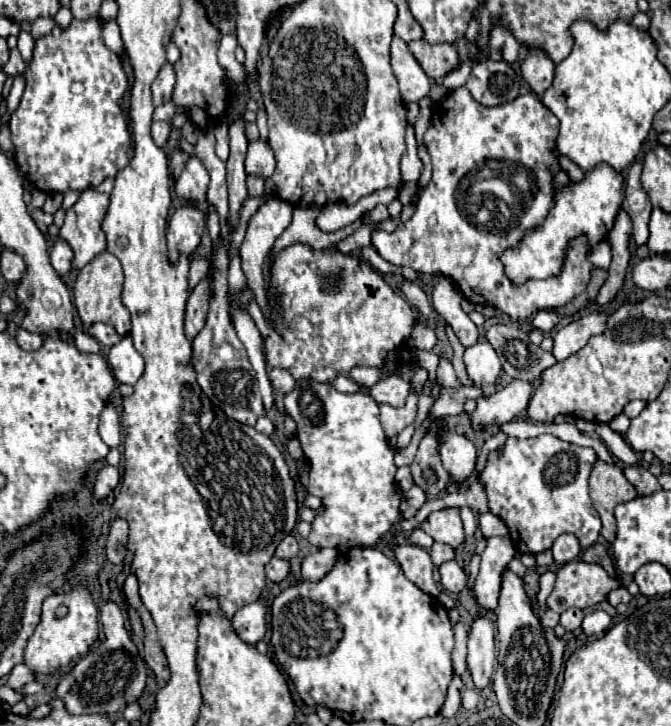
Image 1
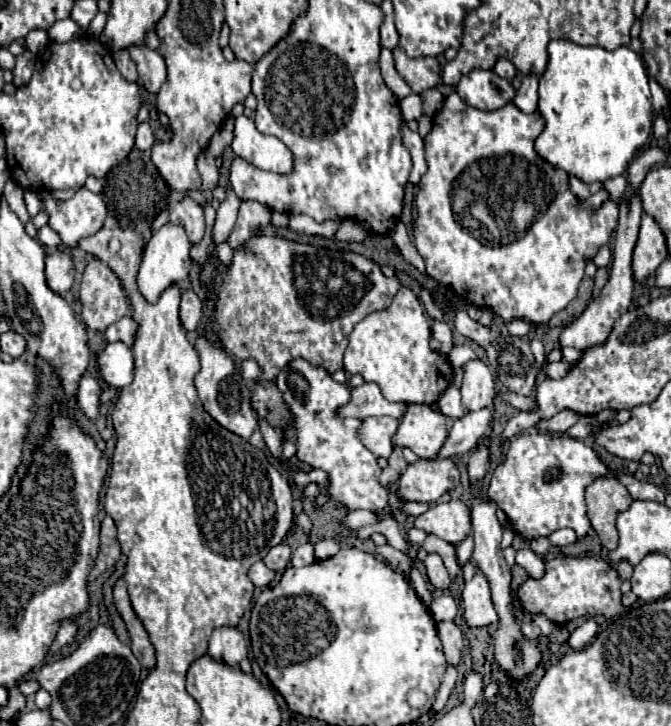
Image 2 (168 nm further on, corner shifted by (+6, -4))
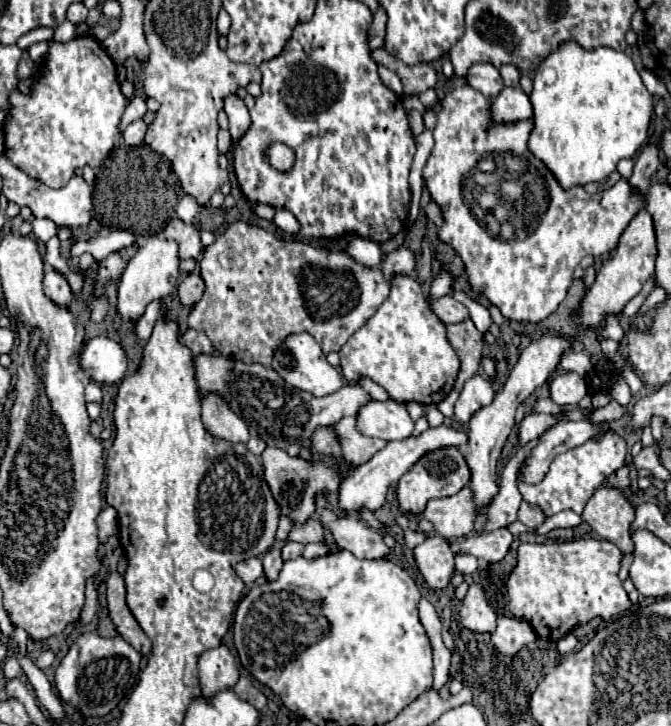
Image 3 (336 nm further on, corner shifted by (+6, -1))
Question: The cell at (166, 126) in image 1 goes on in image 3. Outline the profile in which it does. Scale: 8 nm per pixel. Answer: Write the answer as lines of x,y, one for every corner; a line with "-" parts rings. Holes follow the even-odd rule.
136,119
134,123
130,123
130,125
124,129
124,143
130,145
130,147
142,145
144,135
146,135
146,129
148,129
148,125
144,123
144,119

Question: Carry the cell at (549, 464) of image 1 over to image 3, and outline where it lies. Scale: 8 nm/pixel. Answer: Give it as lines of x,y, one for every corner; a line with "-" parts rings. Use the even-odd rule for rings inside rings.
604,431
596,439
586,441
584,445
574,447
562,455
556,455
548,473
540,483
528,483
518,477
518,491
522,493
524,501
530,503
532,507
538,507
544,513
544,517
552,517
566,509
572,509
574,513
582,515
586,501
604,483
606,477
624,467
624,459
626,459
626,441
614,431

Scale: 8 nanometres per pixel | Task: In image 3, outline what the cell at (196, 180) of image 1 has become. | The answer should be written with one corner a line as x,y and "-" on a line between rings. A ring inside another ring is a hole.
178,217
168,221
168,225
164,229
164,237
178,241
182,259
188,259
188,257
200,259
200,255
204,251
202,241
200,241
200,227
194,223
184,223

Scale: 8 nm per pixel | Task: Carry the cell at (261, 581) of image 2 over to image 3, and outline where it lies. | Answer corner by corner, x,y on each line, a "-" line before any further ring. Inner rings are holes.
250,557
250,559
242,561
242,563
238,563
234,569
236,569
238,577
240,577
246,585
256,583
256,579
260,579
260,577
264,575
264,567
262,567
260,557

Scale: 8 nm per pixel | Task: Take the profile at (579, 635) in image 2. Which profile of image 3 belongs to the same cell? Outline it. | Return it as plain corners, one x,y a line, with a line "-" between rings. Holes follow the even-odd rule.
570,631
568,635
564,635
564,637
558,641
558,651
560,651
562,655
570,655
570,653
576,649
576,645
578,645
578,637

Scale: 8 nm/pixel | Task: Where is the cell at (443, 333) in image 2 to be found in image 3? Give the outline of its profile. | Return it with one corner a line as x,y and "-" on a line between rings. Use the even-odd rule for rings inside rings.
440,271
438,277
432,281
432,287
430,287
430,301
436,301
436,299
448,295
448,293
452,291
452,289
450,289
450,281
452,281
452,277
450,277
448,273

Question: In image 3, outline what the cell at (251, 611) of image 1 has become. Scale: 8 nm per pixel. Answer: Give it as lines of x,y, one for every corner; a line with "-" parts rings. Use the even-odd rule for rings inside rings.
220,643
218,647
204,651
198,663
198,675
204,697
212,697
224,687
234,687
240,671
228,645

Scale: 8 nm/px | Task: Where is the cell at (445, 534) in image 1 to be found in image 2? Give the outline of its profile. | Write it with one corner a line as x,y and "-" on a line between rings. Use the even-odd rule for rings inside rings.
452,498
450,502
428,508
416,518
414,526
450,544
458,544
470,534
470,510
462,500

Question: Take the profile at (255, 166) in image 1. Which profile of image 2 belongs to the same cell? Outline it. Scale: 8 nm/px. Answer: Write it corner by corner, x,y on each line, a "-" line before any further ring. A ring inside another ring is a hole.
236,116
232,150
236,156
248,160
256,168
286,174
290,162
294,162
292,152
276,136
266,136
256,130
250,118

